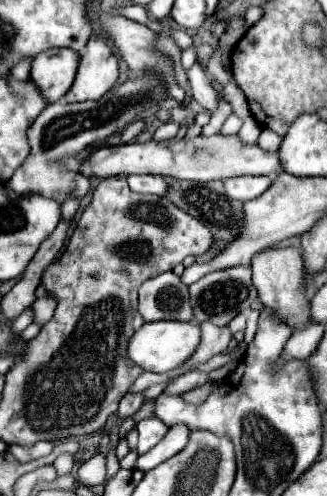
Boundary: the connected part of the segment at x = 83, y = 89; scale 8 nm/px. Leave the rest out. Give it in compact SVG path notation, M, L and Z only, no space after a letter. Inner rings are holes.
M93 36L81 56L77 78L71 90L65 94L67 102L97 100L107 94L119 78L117 56L109 48L103 36Z

